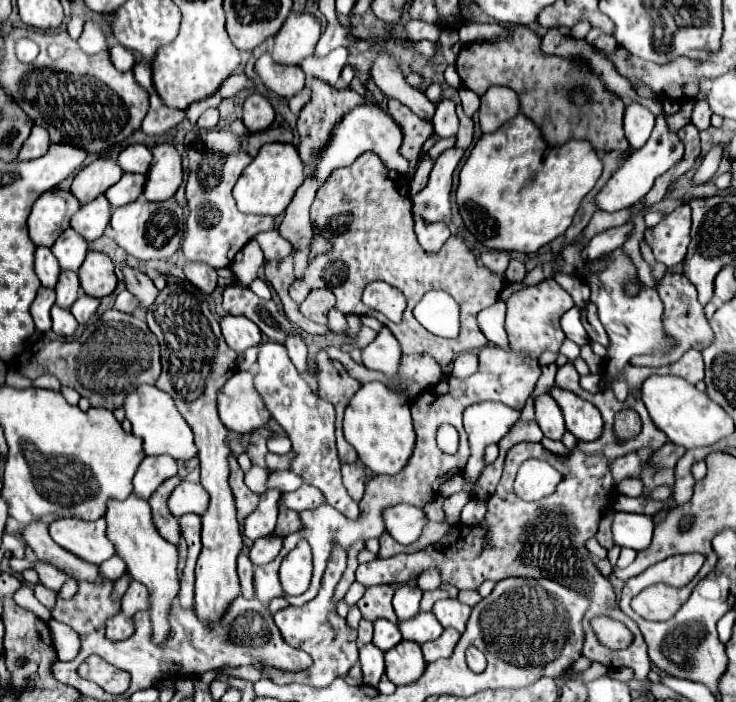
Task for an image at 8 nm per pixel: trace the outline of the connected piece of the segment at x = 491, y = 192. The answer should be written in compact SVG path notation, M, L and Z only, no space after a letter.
M519 114L513 120L505 122L499 130L483 134L477 140L459 172L455 202L459 206L465 228L483 246L499 252L537 252L541 246L549 244L571 226L579 202L593 190L595 182L601 176L601 168L601 160L597 158L595 150L585 144L585 140L569 140L569 144L549 148L549 144L541 140L539 128L527 116Z

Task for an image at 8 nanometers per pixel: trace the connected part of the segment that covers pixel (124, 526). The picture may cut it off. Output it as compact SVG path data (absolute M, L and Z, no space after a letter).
M131 494L127 500L117 502L109 500L107 504L107 538L115 546L115 554L125 560L129 574L133 580L141 582L149 590L149 616L153 624L153 644L165 644L171 634L169 626L169 612L173 608L173 600L179 594L179 572L177 565L179 556L177 546L163 540L157 532L157 528L151 522L151 508L145 500Z

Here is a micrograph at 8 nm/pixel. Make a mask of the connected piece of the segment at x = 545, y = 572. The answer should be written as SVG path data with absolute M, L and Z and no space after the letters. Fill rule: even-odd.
M689 350L675 364L669 364L663 368L641 368L641 366L627 364L621 374L629 386L629 396L623 402L619 402L615 398L613 390L609 390L609 388L605 388L597 394L583 390L579 386L579 374L571 362L558 368L555 386L571 390L589 402L595 402L595 406L599 408L599 412L603 416L603 434L591 442L577 442L577 446L567 456L555 456L549 450L545 450L541 444L531 444L531 442L521 442L521 444L513 446L507 452L503 476L497 484L497 492L487 502L487 514L481 524L477 524L477 526L455 524L453 530L449 534L445 534L437 544L431 544L415 554L395 554L391 558L375 558L369 564L359 564L357 582L365 584L365 586L407 584L407 582L415 582L419 574L423 574L425 570L431 570L431 568L437 568L441 572L443 584L451 584L459 590L477 590L485 580L499 582L499 580L505 580L511 576L551 578L551 580L579 592L581 596L585 596L589 600L587 614L583 616L585 648L587 650L581 650L581 654L591 662L601 662L609 670L617 670L617 668L627 666L635 672L637 680L645 682L645 640L643 640L643 634L639 632L637 624L627 614L621 612L611 582L599 572L599 568L595 566L595 558L585 548L585 544L589 538L595 536L603 508L611 506L615 502L615 486L613 486L613 476L609 470L611 462L629 454L629 452L637 452L641 448L657 450L667 442L667 436L651 422L651 418L639 398L639 390L641 390L643 380L647 380L653 374L677 374L677 376L689 380L691 384L697 384L699 380L703 380L703 356L697 350ZM623 408L631 408L641 416L643 430L633 440L617 444L613 430L611 430L613 428L611 418ZM523 458L543 458L563 474L563 480L557 484L557 490L549 498L543 498L541 502L523 502L515 496L513 478L515 478L517 466L523 464ZM597 614L607 614L607 616L613 616L613 618L625 622L627 628L635 634L633 644L627 650L617 650L617 652L597 644L597 638L593 636L593 630L589 628L589 620Z

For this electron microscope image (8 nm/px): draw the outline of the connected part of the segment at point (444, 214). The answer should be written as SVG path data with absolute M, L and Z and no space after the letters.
M449 148L435 158L433 170L429 174L427 186L415 196L415 212L419 212L427 222L447 222L451 214L451 186L453 170L457 168L465 150Z

